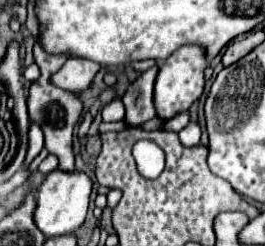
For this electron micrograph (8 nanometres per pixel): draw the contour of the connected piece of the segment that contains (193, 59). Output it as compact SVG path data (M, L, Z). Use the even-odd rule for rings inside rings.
M183 45L163 63L159 63L159 73L155 79L155 107L161 119L171 119L173 115L187 111L193 105L193 101L201 97L205 87L203 73L207 67L209 67L209 61L205 55L205 47L199 47L199 45Z

